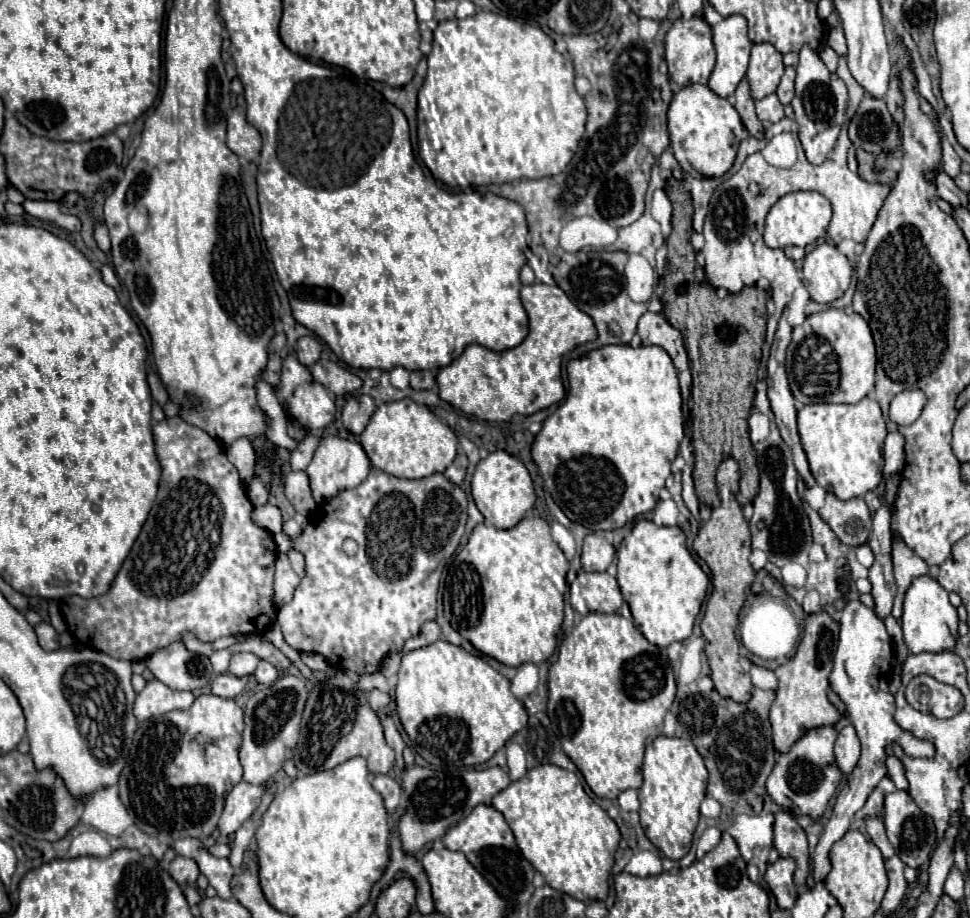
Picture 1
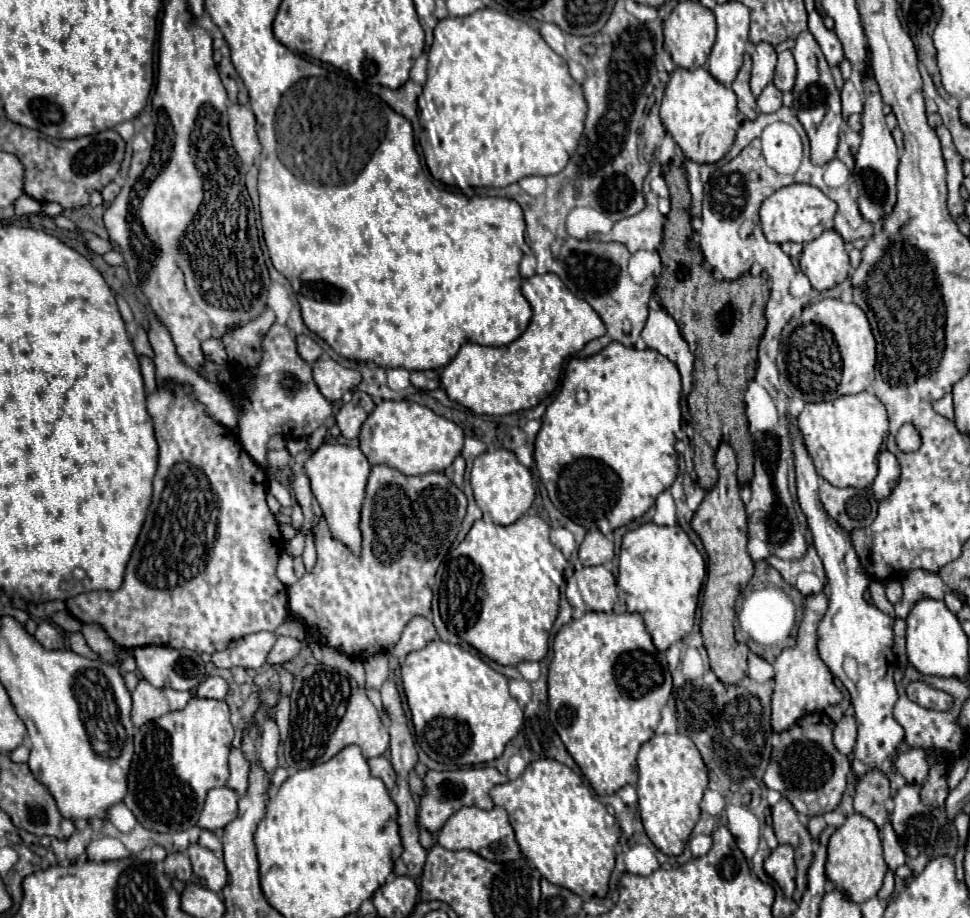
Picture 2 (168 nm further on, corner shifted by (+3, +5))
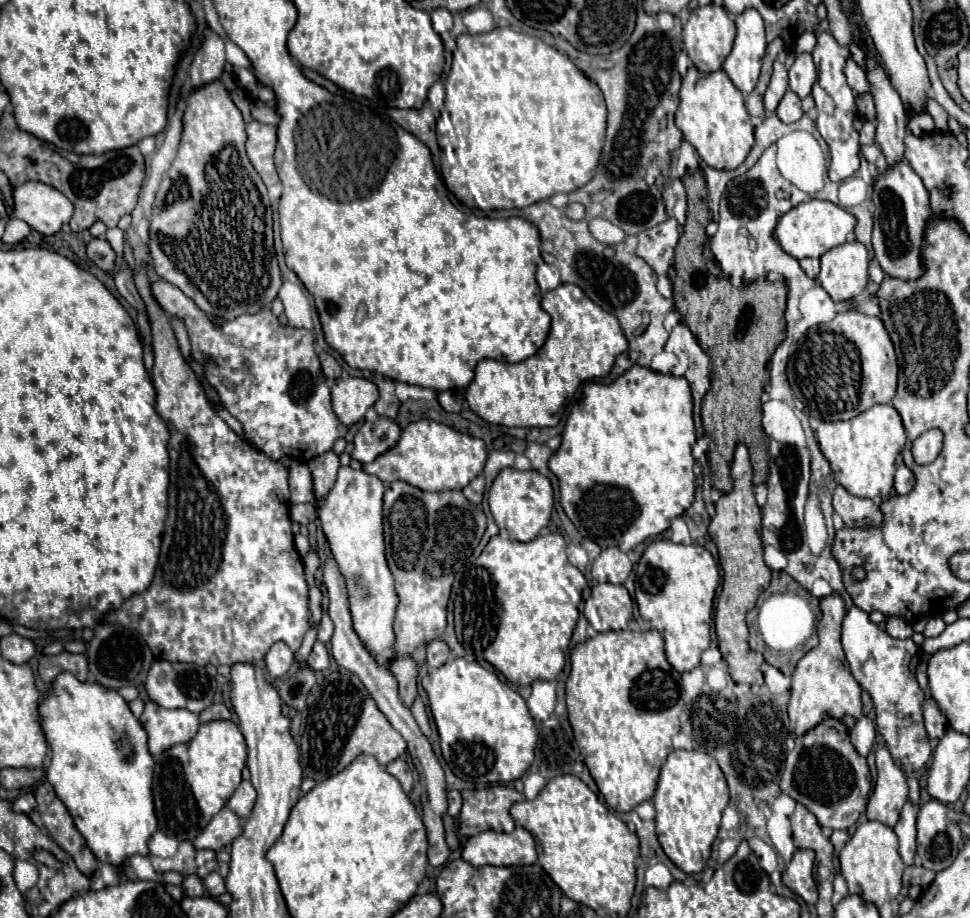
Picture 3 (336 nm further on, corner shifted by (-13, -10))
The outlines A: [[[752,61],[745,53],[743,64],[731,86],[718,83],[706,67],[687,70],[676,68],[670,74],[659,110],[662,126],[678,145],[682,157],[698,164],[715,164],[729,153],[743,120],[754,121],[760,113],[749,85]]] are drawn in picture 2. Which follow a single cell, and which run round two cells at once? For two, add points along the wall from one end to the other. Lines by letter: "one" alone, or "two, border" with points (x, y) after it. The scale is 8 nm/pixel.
A: two, border (731, 86), (731, 90), (736, 98), (736, 106), (743, 119)

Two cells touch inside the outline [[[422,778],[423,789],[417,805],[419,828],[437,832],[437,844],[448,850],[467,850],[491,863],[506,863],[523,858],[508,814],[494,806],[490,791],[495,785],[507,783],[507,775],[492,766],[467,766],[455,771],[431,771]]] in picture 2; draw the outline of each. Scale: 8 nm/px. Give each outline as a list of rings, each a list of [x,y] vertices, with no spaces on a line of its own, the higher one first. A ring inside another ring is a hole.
[[[467,766],[455,771],[431,771],[427,769],[425,777],[422,778],[423,789],[419,796],[420,804],[417,805],[417,823],[419,828],[429,831],[431,834],[439,832],[446,820],[460,811],[463,807],[479,807],[490,810],[494,808],[490,791],[495,785],[507,783],[507,775],[492,766]]]
[[[475,806],[463,807],[451,815],[437,833],[437,844],[444,849],[472,851],[491,863],[506,863],[523,858],[515,833],[509,823],[508,814],[502,807],[494,806],[490,810]]]

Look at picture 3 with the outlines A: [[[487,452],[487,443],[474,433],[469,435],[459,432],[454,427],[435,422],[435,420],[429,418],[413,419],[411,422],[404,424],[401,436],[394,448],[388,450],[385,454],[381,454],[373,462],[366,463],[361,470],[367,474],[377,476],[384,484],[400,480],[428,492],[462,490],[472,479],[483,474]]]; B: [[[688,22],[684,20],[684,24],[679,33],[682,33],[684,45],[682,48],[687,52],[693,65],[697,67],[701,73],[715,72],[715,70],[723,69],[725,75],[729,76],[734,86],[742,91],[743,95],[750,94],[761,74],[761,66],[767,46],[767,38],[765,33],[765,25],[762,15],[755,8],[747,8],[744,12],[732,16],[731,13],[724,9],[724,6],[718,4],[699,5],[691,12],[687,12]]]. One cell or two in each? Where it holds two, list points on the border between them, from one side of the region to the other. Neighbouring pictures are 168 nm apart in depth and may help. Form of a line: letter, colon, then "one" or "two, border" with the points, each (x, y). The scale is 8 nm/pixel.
A: one
B: two, border (734, 16), (735, 38), (731, 49), (721, 64), (722, 68)

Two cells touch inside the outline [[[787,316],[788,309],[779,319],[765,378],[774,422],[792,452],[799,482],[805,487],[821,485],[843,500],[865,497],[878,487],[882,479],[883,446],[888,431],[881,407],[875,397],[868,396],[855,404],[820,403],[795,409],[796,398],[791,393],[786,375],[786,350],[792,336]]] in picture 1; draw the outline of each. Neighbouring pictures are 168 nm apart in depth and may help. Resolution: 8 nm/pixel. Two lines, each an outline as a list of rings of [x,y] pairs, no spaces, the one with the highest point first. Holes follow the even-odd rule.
[[[788,309],[784,310],[781,319],[779,319],[779,326],[777,328],[777,333],[773,340],[773,346],[770,349],[769,360],[767,362],[766,371],[766,383],[768,384],[768,397],[771,405],[772,413],[774,415],[774,422],[776,422],[779,427],[779,432],[781,432],[781,438],[783,438],[785,444],[792,452],[793,462],[795,469],[797,471],[799,482],[804,483],[805,487],[816,486],[816,480],[811,473],[805,451],[802,448],[802,442],[800,441],[800,436],[798,432],[797,425],[797,414],[798,410],[795,409],[796,398],[794,398],[791,389],[789,388],[788,378],[786,375],[786,350],[791,343],[792,327],[787,322],[788,320]]]
[[[873,396],[855,404],[808,404],[798,410],[797,425],[802,448],[816,485],[839,499],[865,497],[882,479],[883,446],[887,429],[880,405]]]

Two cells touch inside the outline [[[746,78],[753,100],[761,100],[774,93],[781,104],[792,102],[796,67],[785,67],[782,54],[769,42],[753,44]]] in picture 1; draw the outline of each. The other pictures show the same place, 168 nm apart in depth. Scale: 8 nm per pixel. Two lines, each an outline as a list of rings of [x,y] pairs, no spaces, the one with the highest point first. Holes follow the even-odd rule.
[[[769,42],[753,44],[746,78],[753,100],[761,100],[777,91],[784,74],[783,57]]]
[[[786,66],[784,68],[784,74],[781,77],[779,86],[777,86],[777,94],[781,104],[787,105],[792,102],[794,97],[794,84],[796,79],[796,67]]]

